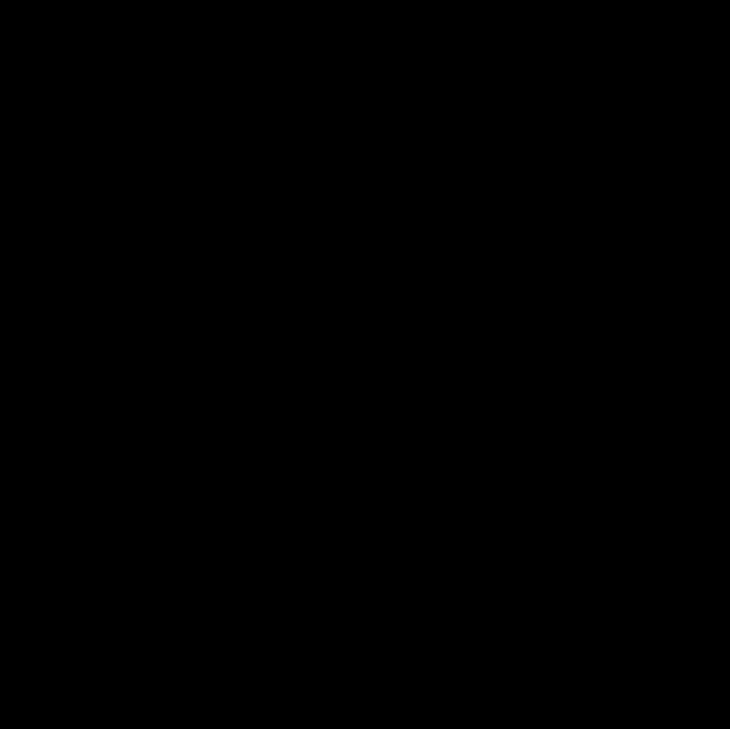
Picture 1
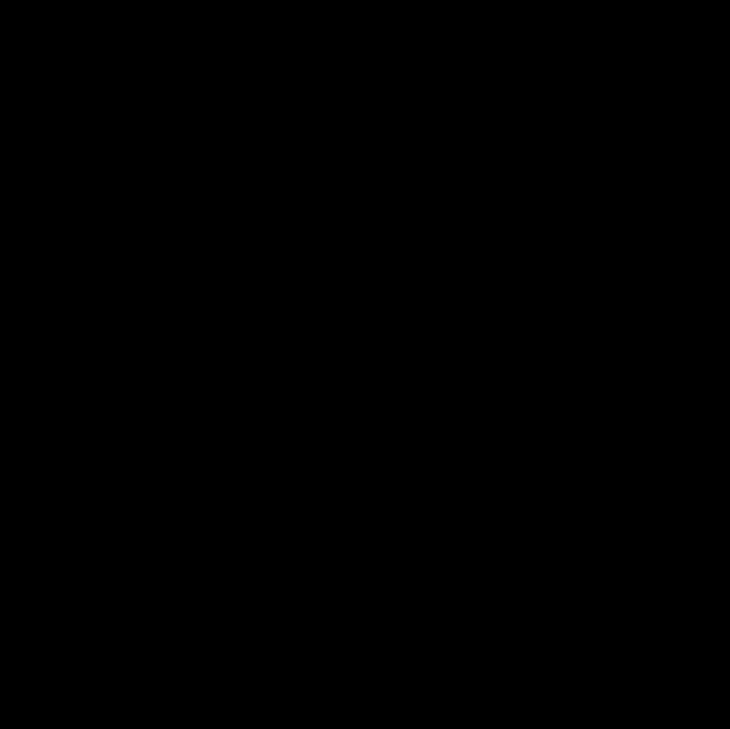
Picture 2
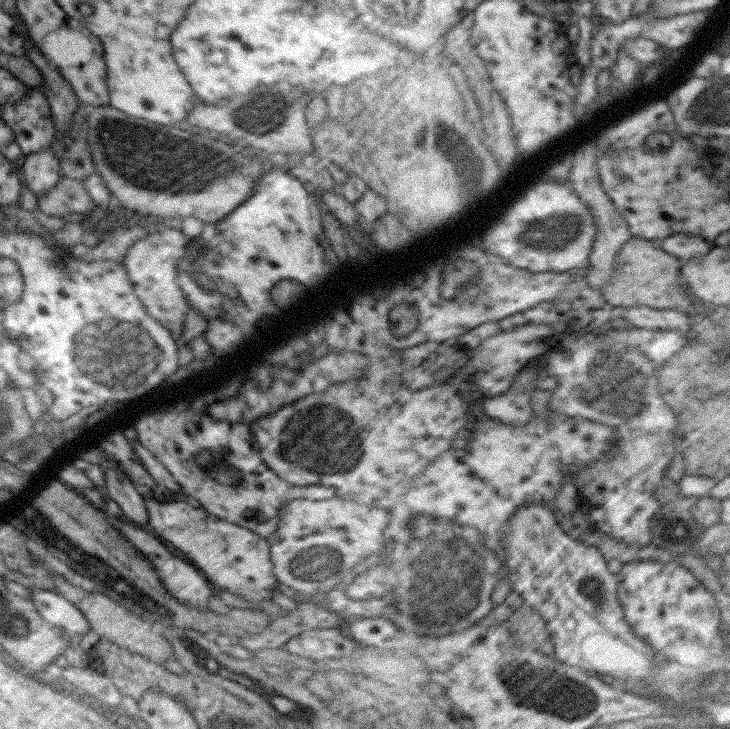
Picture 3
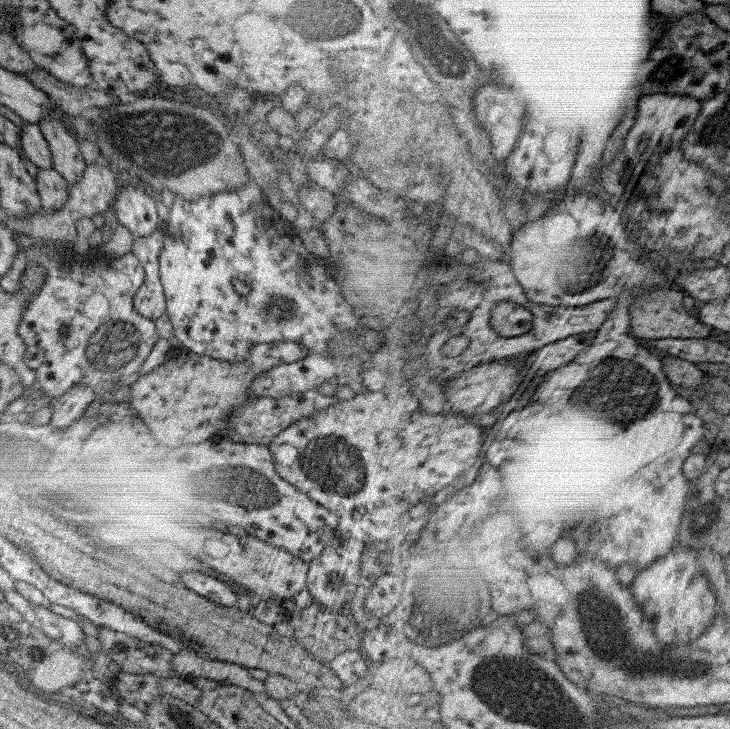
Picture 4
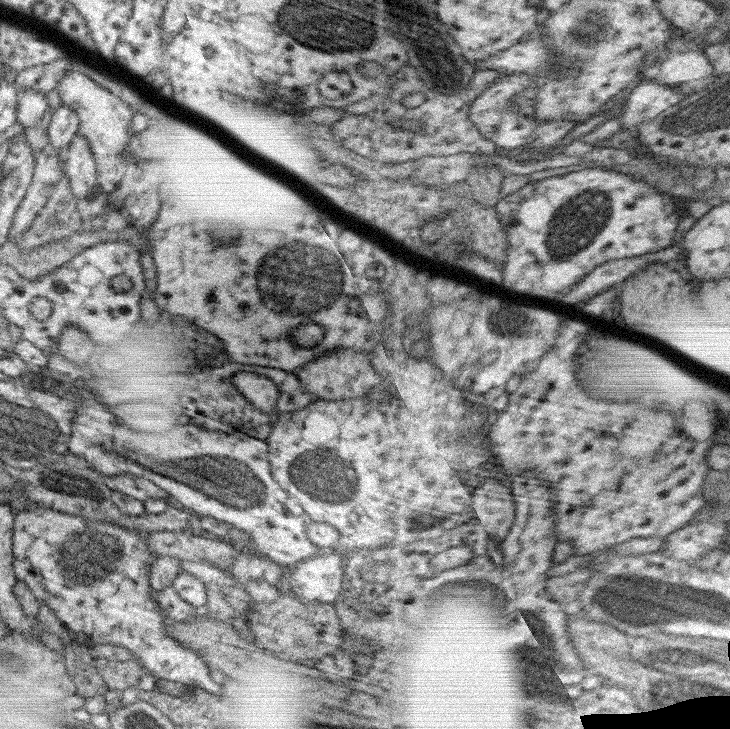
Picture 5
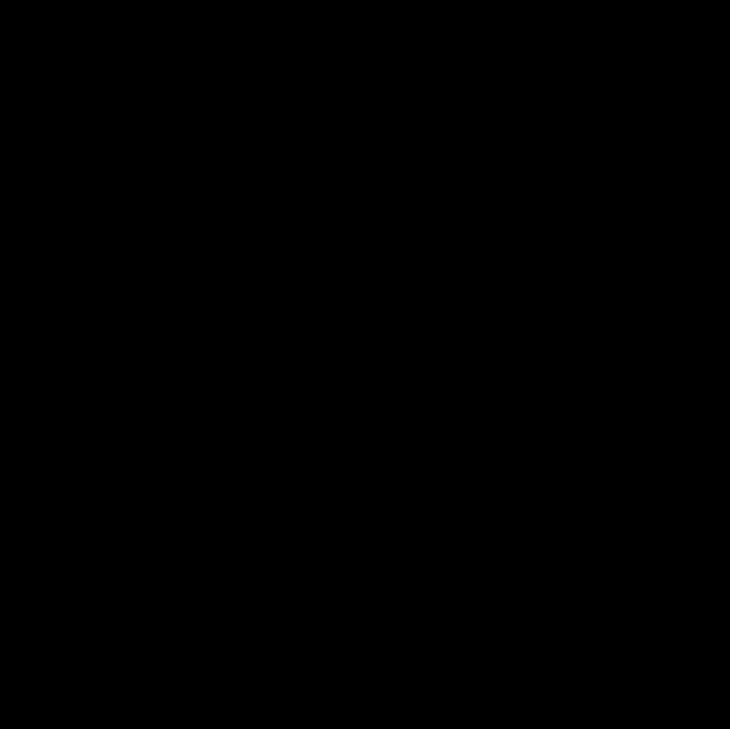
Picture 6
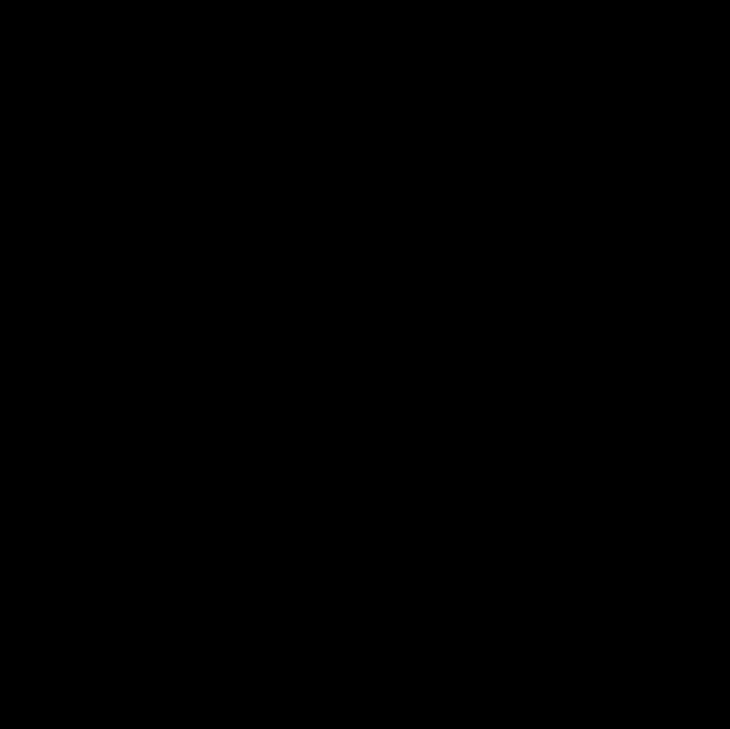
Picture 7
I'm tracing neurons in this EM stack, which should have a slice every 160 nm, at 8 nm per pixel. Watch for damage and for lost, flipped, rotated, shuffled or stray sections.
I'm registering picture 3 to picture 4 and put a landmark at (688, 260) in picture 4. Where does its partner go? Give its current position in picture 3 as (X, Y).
(689, 223)

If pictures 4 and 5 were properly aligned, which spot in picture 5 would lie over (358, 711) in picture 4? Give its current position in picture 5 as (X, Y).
(339, 714)

